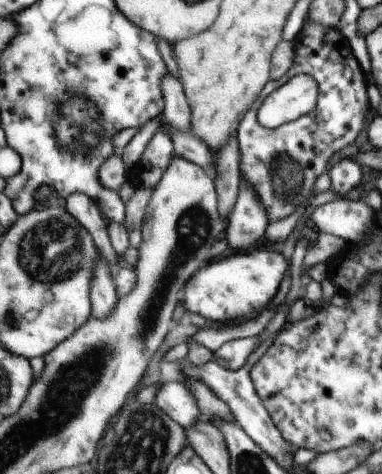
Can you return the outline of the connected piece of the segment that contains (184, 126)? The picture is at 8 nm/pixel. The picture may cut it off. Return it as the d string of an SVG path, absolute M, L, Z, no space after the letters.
M173 75L165 76L164 97L166 97L166 108L163 110L162 117L167 125L174 130L190 131L191 107L187 101L186 91L183 90L182 82Z

